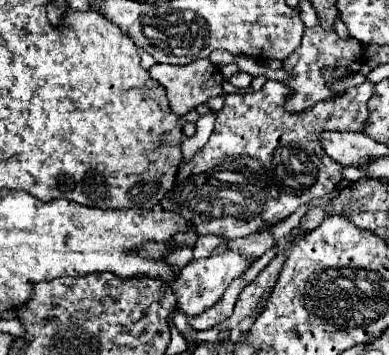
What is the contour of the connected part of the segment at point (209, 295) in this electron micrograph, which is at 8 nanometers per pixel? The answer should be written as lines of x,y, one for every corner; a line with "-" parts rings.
231,249
225,251
223,255
211,255
207,259
191,261
187,267
183,267
179,271
179,281
175,281
175,285
171,285
171,289
175,289
175,299
179,301
179,305
175,305
175,309
189,317
203,313
211,305
215,305
223,297
229,283
233,279
241,277
247,269
249,269
249,261

